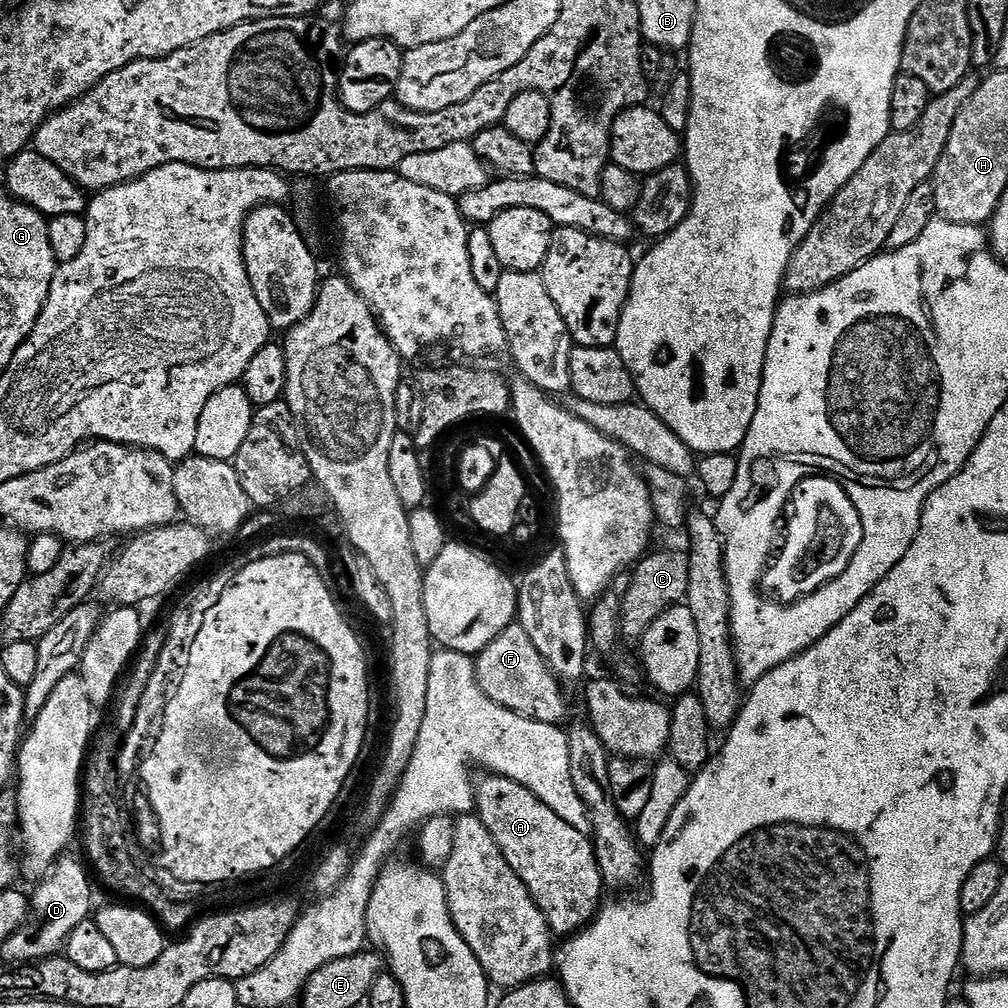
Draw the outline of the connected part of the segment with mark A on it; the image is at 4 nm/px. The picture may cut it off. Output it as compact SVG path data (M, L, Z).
M484 774L481 777L474 784L475 815L490 830L490 838L502 850L510 870L530 890L530 898L542 910L553 937L567 938L587 928L602 907L600 895L606 892L589 833L574 830L570 822L562 822L526 786L518 786L518 782L505 776Z

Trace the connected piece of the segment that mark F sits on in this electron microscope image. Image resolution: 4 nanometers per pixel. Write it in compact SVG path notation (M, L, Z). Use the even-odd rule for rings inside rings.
M518 622L502 630L486 650L479 652L475 661L476 677L486 698L498 702L498 706L547 724L563 725L569 719L568 704L564 701L565 685L549 670L542 654L538 654L534 642L530 642Z

